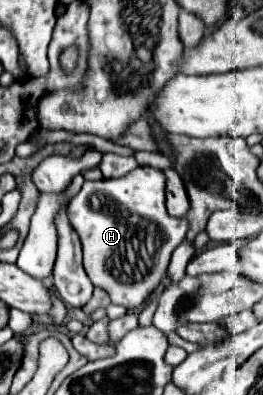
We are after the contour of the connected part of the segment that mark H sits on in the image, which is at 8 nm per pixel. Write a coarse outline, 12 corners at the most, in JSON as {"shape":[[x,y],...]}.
{"shape":[[165,178],[87,180],[67,218],[93,286],[139,310],[187,219]]}

